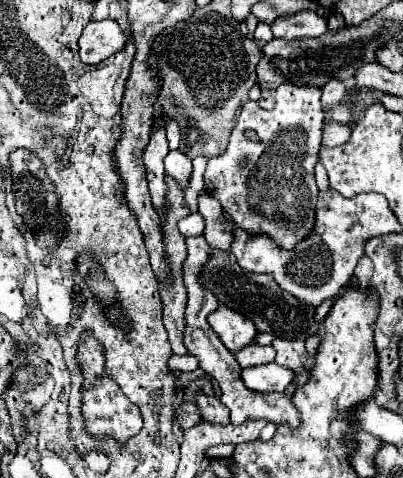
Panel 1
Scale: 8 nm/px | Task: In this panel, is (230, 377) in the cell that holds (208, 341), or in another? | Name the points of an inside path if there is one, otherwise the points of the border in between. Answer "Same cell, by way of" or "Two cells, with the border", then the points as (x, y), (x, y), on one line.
Same cell, by way of (212, 361)

